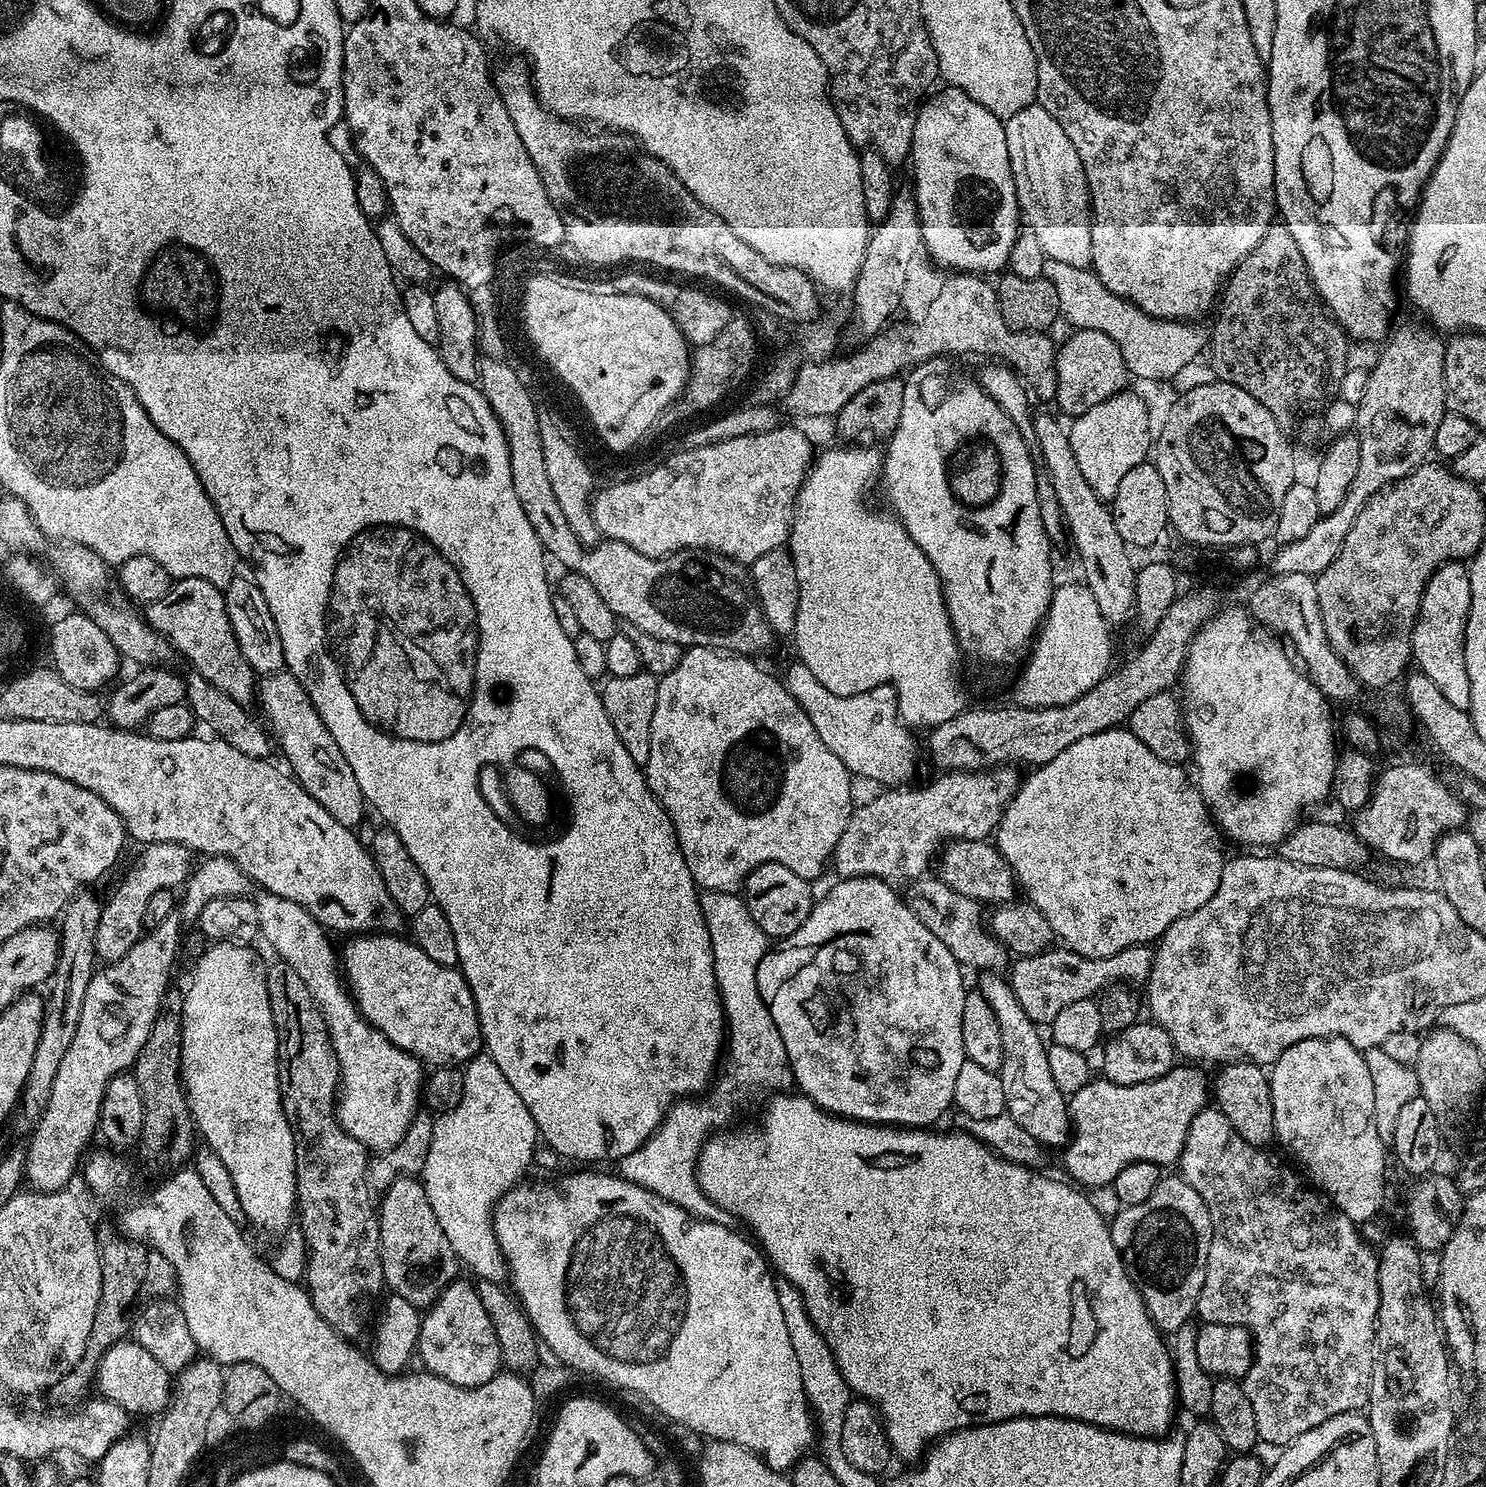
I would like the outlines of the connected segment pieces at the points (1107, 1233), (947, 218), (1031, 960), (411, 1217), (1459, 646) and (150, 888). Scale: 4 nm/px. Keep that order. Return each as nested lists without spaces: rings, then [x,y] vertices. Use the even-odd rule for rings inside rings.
[[[776,1094],[776,1095],[773,1095],[773,1096],[772,1096],[772,1097],[771,1097],[771,1099],[769,1099],[769,1100],[772,1100],[772,1101],[770,1101],[770,1102],[769,1102],[769,1104],[768,1104],[768,1105],[766,1105],[766,1106],[765,1106],[765,1108],[764,1108],[764,1117],[762,1117],[762,1118],[761,1118],[761,1120],[760,1120],[760,1128],[756,1128],[756,1129],[754,1129],[754,1130],[753,1130],[753,1132],[732,1132],[732,1131],[733,1131],[733,1130],[720,1130],[720,1131],[717,1131],[717,1132],[716,1132],[716,1133],[715,1133],[715,1134],[713,1134],[713,1135],[711,1135],[711,1136],[709,1136],[709,1137],[708,1137],[708,1139],[707,1139],[707,1140],[705,1140],[705,1141],[704,1141],[704,1149],[703,1149],[703,1150],[702,1150],[702,1151],[701,1151],[701,1152],[700,1152],[700,1157],[698,1157],[698,1159],[697,1159],[697,1160],[696,1160],[696,1181],[697,1181],[697,1182],[698,1182],[698,1184],[699,1184],[699,1186],[700,1186],[700,1188],[701,1188],[701,1190],[702,1190],[702,1191],[703,1191],[703,1192],[704,1192],[704,1193],[705,1193],[705,1194],[706,1194],[706,1198],[710,1198],[710,1202],[711,1202],[711,1203],[712,1203],[712,1204],[716,1204],[716,1205],[718,1205],[718,1206],[719,1206],[719,1207],[720,1207],[720,1211],[721,1211],[721,1213],[724,1213],[724,1214],[727,1214],[727,1215],[728,1215],[728,1212],[729,1212],[729,1214],[730,1214],[730,1215],[732,1215],[732,1216],[737,1216],[737,1218],[738,1218],[738,1219],[740,1219],[740,1220],[741,1220],[741,1222],[742,1222],[742,1223],[744,1223],[744,1224],[749,1224],[749,1226],[750,1226],[750,1227],[752,1227],[752,1232],[753,1232],[753,1233],[752,1233],[752,1232],[751,1232],[751,1235],[752,1235],[752,1236],[753,1236],[753,1237],[754,1237],[754,1240],[755,1240],[755,1243],[756,1243],[756,1244],[757,1244],[757,1245],[759,1245],[759,1247],[760,1247],[760,1248],[761,1248],[761,1249],[762,1249],[762,1251],[763,1251],[763,1253],[764,1253],[764,1255],[765,1255],[765,1257],[766,1257],[766,1259],[767,1259],[767,1261],[768,1261],[768,1263],[769,1263],[769,1265],[771,1265],[771,1267],[772,1267],[772,1268],[773,1268],[773,1269],[775,1269],[775,1271],[776,1271],[776,1272],[777,1272],[777,1273],[779,1273],[779,1275],[780,1275],[780,1276],[781,1276],[781,1277],[783,1277],[783,1279],[785,1279],[785,1280],[788,1280],[788,1281],[789,1281],[789,1282],[791,1282],[791,1284],[793,1284],[793,1286],[794,1286],[794,1287],[795,1287],[795,1288],[796,1288],[796,1289],[798,1289],[798,1291],[800,1291],[800,1293],[801,1293],[801,1294],[802,1294],[802,1298],[803,1298],[803,1299],[804,1299],[804,1305],[805,1305],[805,1306],[806,1306],[806,1310],[807,1310],[807,1311],[808,1311],[808,1317],[809,1317],[809,1318],[811,1318],[811,1319],[812,1319],[812,1321],[813,1321],[813,1322],[814,1322],[814,1326],[815,1326],[815,1327],[816,1327],[816,1328],[817,1328],[817,1330],[818,1330],[818,1331],[820,1331],[820,1332],[823,1332],[823,1333],[824,1333],[824,1341],[826,1341],[826,1342],[827,1342],[827,1344],[828,1344],[828,1345],[829,1345],[829,1346],[830,1346],[830,1350],[831,1350],[831,1351],[832,1351],[832,1356],[833,1356],[833,1357],[834,1357],[834,1359],[835,1359],[835,1360],[836,1360],[836,1361],[837,1361],[837,1362],[838,1362],[838,1370],[842,1370],[842,1378],[846,1378],[846,1382],[847,1382],[847,1383],[848,1383],[848,1387],[849,1387],[849,1388],[851,1388],[851,1389],[852,1389],[852,1391],[853,1391],[853,1393],[855,1393],[855,1395],[856,1395],[856,1396],[857,1396],[857,1397],[860,1397],[860,1398],[863,1398],[863,1399],[865,1399],[865,1400],[867,1400],[867,1401],[868,1401],[868,1403],[869,1403],[869,1404],[875,1404],[875,1406],[876,1406],[876,1411],[877,1411],[877,1412],[879,1412],[879,1414],[880,1414],[880,1419],[881,1419],[881,1420],[883,1420],[883,1422],[884,1422],[884,1433],[886,1433],[886,1434],[887,1434],[887,1435],[888,1435],[888,1443],[889,1443],[889,1444],[891,1444],[891,1445],[892,1445],[892,1450],[893,1450],[893,1453],[895,1453],[895,1455],[896,1455],[896,1456],[897,1456],[897,1457],[899,1457],[899,1459],[900,1459],[900,1456],[901,1456],[901,1458],[902,1458],[902,1459],[904,1459],[904,1460],[912,1460],[912,1461],[908,1461],[908,1462],[916,1462],[916,1461],[919,1461],[919,1460],[920,1460],[920,1459],[921,1459],[921,1457],[923,1457],[923,1455],[924,1455],[924,1453],[925,1453],[925,1451],[926,1451],[926,1449],[927,1449],[927,1448],[928,1448],[928,1447],[929,1447],[929,1445],[931,1445],[931,1444],[932,1444],[932,1443],[933,1443],[933,1441],[935,1441],[935,1440],[936,1440],[936,1439],[937,1439],[937,1438],[939,1438],[939,1437],[941,1437],[941,1436],[947,1436],[947,1435],[948,1435],[948,1433],[949,1433],[949,1432],[957,1432],[957,1431],[958,1431],[958,1430],[959,1430],[959,1428],[972,1428],[972,1427],[973,1427],[973,1426],[975,1426],[975,1425],[976,1425],[976,1424],[993,1424],[993,1423],[994,1423],[994,1422],[1002,1422],[1002,1421],[1003,1421],[1003,1420],[1009,1420],[1009,1419],[1010,1419],[1010,1418],[1018,1418],[1018,1417],[1019,1417],[1019,1416],[1057,1416],[1057,1417],[1058,1417],[1058,1418],[1070,1418],[1070,1419],[1071,1419],[1071,1420],[1081,1420],[1081,1421],[1082,1421],[1082,1422],[1086,1422],[1086,1423],[1087,1423],[1087,1424],[1093,1424],[1093,1425],[1094,1425],[1094,1426],[1098,1426],[1098,1427],[1099,1427],[1099,1428],[1110,1428],[1110,1429],[1112,1429],[1112,1431],[1114,1431],[1114,1432],[1124,1432],[1124,1433],[1126,1433],[1126,1434],[1127,1434],[1127,1435],[1128,1435],[1128,1436],[1151,1436],[1151,1437],[1153,1437],[1153,1438],[1160,1438],[1160,1437],[1163,1437],[1163,1436],[1164,1436],[1164,1435],[1165,1435],[1165,1433],[1167,1433],[1167,1432],[1168,1432],[1168,1431],[1169,1431],[1169,1429],[1171,1429],[1171,1428],[1172,1428],[1172,1427],[1173,1427],[1173,1425],[1172,1425],[1172,1426],[1171,1426],[1171,1424],[1172,1424],[1172,1415],[1174,1415],[1174,1414],[1175,1414],[1175,1412],[1178,1412],[1178,1399],[1177,1399],[1177,1386],[1176,1386],[1176,1370],[1175,1370],[1175,1369],[1174,1369],[1174,1368],[1173,1368],[1173,1353],[1172,1353],[1172,1352],[1171,1352],[1171,1351],[1170,1351],[1170,1348],[1169,1348],[1169,1345],[1168,1345],[1168,1344],[1167,1344],[1167,1343],[1166,1343],[1166,1345],[1164,1345],[1164,1340],[1165,1340],[1165,1337],[1164,1337],[1164,1336],[1163,1336],[1163,1335],[1162,1335],[1162,1333],[1161,1333],[1161,1331],[1160,1331],[1160,1329],[1159,1329],[1159,1328],[1157,1328],[1157,1326],[1156,1326],[1156,1323],[1155,1323],[1155,1322],[1154,1322],[1154,1321],[1153,1321],[1153,1320],[1152,1320],[1152,1318],[1151,1318],[1151,1316],[1150,1316],[1150,1314],[1149,1314],[1149,1313],[1148,1313],[1148,1310],[1147,1310],[1147,1308],[1146,1308],[1146,1306],[1145,1306],[1145,1305],[1144,1305],[1144,1296],[1143,1296],[1143,1295],[1142,1295],[1142,1294],[1141,1294],[1141,1293],[1140,1293],[1140,1289],[1139,1289],[1139,1288],[1137,1288],[1137,1286],[1136,1286],[1136,1283],[1134,1283],[1134,1281],[1133,1281],[1133,1280],[1131,1280],[1131,1279],[1130,1279],[1130,1278],[1129,1278],[1129,1277],[1128,1277],[1128,1267],[1126,1267],[1126,1266],[1125,1266],[1125,1265],[1124,1265],[1124,1260],[1123,1260],[1123,1259],[1122,1259],[1122,1258],[1121,1258],[1121,1257],[1120,1257],[1120,1251],[1118,1251],[1118,1250],[1117,1250],[1117,1249],[1116,1249],[1116,1247],[1115,1247],[1115,1246],[1114,1246],[1114,1238],[1113,1238],[1113,1237],[1112,1237],[1112,1230],[1111,1230],[1111,1227],[1110,1227],[1110,1224],[1109,1224],[1109,1221],[1108,1221],[1108,1220],[1107,1220],[1107,1219],[1106,1219],[1106,1217],[1104,1217],[1104,1216],[1103,1216],[1103,1215],[1102,1215],[1102,1214],[1100,1214],[1100,1213],[1098,1213],[1098,1212],[1097,1212],[1097,1210],[1094,1210],[1094,1208],[1093,1208],[1093,1206],[1091,1206],[1091,1204],[1090,1204],[1090,1202],[1089,1202],[1089,1201],[1088,1201],[1088,1197],[1087,1197],[1087,1195],[1085,1195],[1085,1193],[1084,1193],[1084,1192],[1083,1192],[1083,1191],[1081,1191],[1081,1189],[1080,1189],[1080,1188],[1079,1188],[1079,1187],[1076,1187],[1076,1186],[1073,1186],[1073,1185],[1072,1185],[1072,1184],[1071,1184],[1071,1183],[1068,1183],[1068,1184],[1069,1184],[1069,1185],[1068,1185],[1068,1184],[1063,1184],[1063,1182],[1062,1182],[1062,1181],[1060,1181],[1060,1180],[1055,1180],[1055,1178],[1054,1178],[1054,1177],[1052,1177],[1052,1176],[1044,1176],[1044,1175],[1048,1175],[1048,1174],[1045,1174],[1045,1173],[1044,1173],[1044,1172],[1043,1172],[1043,1171],[1033,1171],[1033,1170],[1032,1170],[1032,1169],[1030,1169],[1030,1168],[1026,1168],[1026,1167],[1024,1167],[1024,1166],[1022,1166],[1022,1165],[1020,1165],[1020,1164],[1013,1164],[1013,1163],[1012,1163],[1012,1162],[1010,1162],[1010,1161],[1008,1161],[1008,1160],[1004,1160],[1004,1159],[1003,1159],[1003,1157],[1001,1157],[1001,1156],[997,1156],[997,1155],[996,1155],[996,1153],[995,1153],[995,1152],[993,1152],[993,1151],[992,1151],[992,1149],[990,1149],[990,1148],[989,1148],[989,1147],[988,1147],[988,1146],[987,1146],[987,1145],[985,1145],[985,1144],[984,1144],[984,1143],[980,1143],[980,1141],[979,1141],[979,1140],[976,1140],[976,1139],[975,1139],[975,1137],[973,1137],[973,1136],[972,1136],[972,1135],[971,1135],[971,1134],[970,1134],[970,1133],[969,1133],[969,1132],[968,1132],[968,1131],[966,1131],[966,1130],[960,1130],[960,1132],[948,1132],[948,1133],[944,1133],[944,1132],[932,1132],[932,1131],[936,1131],[936,1130],[929,1130],[929,1129],[928,1129],[928,1128],[901,1128],[901,1127],[899,1127],[899,1126],[889,1126],[889,1125],[887,1125],[887,1124],[863,1124],[863,1122],[861,1122],[861,1121],[860,1121],[860,1120],[846,1120],[846,1119],[844,1119],[844,1117],[842,1117],[842,1116],[834,1116],[834,1115],[832,1115],[832,1113],[830,1113],[830,1112],[823,1112],[823,1110],[822,1110],[822,1109],[821,1109],[821,1108],[820,1108],[820,1107],[818,1107],[818,1106],[817,1106],[817,1104],[815,1104],[815,1103],[814,1103],[814,1102],[813,1102],[813,1101],[812,1101],[812,1100],[810,1100],[810,1099],[808,1099],[808,1097],[807,1097],[807,1096],[805,1096],[805,1095],[803,1095],[803,1094],[795,1094],[795,1095],[796,1095],[796,1096],[792,1096],[792,1095],[793,1095],[793,1094]],[[815,1164],[816,1164],[816,1176],[800,1176],[800,1175],[802,1175],[802,1174],[803,1174],[803,1172],[808,1172],[808,1171],[810,1171],[810,1170],[811,1170],[811,1168],[812,1168],[812,1167],[814,1167],[814,1166],[815,1166]],[[868,1192],[872,1192],[872,1200],[876,1200],[876,1244],[860,1244],[860,1232],[856,1232],[856,1216],[872,1216],[872,1212],[852,1212],[852,1208],[848,1208],[848,1200],[856,1200],[856,1196],[868,1196]]]
[[[951,86],[941,89],[941,92],[933,91],[917,107],[914,122],[910,165],[916,179],[914,195],[922,225],[922,248],[937,265],[945,264],[953,273],[999,273],[1007,269],[1008,255],[1022,231],[1020,203],[1006,150],[1004,120],[990,114],[986,106],[974,102],[970,94],[962,90]]]
[[[1052,946],[1047,951],[1013,959],[1010,964],[1010,983],[1022,1010],[1037,1026],[1051,1025],[1058,1013],[1070,1002],[1095,997],[1105,987],[1105,961],[1091,960],[1063,946]]]
[[[416,1176],[398,1178],[398,1182],[391,1184],[382,1194],[382,1200],[384,1205],[379,1205],[378,1215],[384,1283],[414,1307],[427,1310],[461,1275],[462,1265],[438,1223],[430,1198],[426,1198],[423,1183]]]
[[[1450,560],[1444,564],[1426,582],[1426,590],[1422,594],[1420,613],[1414,626],[1412,635],[1412,660],[1419,671],[1434,682],[1448,701],[1458,710],[1468,712],[1470,706],[1470,674],[1466,674],[1466,622],[1470,614],[1470,578],[1468,577],[1469,565],[1467,563]]]
[[[158,842],[141,847],[139,851],[140,857],[133,862],[132,869],[121,878],[112,897],[105,899],[100,909],[100,921],[96,927],[96,954],[104,962],[121,960],[130,950],[130,946],[140,940],[145,931],[146,905],[154,895],[154,890],[179,889],[192,874],[194,853],[185,844]]]

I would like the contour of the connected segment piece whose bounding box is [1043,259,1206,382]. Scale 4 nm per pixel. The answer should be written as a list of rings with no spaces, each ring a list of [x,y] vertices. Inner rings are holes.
[[[1045,259],[1043,276],[1054,282],[1054,290],[1058,290],[1061,317],[1065,321],[1068,319],[1073,329],[1085,328],[1106,334],[1106,338],[1122,350],[1122,358],[1133,377],[1171,381],[1186,362],[1193,361],[1205,351],[1206,332],[1199,328],[1199,323],[1159,320],[1146,314],[1130,301],[1118,298],[1118,294],[1110,294],[1096,273],[1088,268],[1066,266],[1066,262]]]

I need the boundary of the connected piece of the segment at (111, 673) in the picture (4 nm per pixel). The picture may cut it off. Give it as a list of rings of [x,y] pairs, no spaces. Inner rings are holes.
[[[72,610],[52,628],[52,660],[51,667],[66,683],[84,692],[103,689],[116,674],[118,664],[122,660],[113,640],[104,630],[98,627],[89,616],[79,610]]]

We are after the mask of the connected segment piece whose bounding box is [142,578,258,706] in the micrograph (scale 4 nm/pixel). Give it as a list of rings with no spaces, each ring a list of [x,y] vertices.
[[[206,578],[176,580],[158,602],[147,605],[142,615],[159,636],[168,639],[177,653],[180,652],[192,663],[191,671],[206,678],[222,694],[230,694],[234,702],[248,706],[258,696],[258,674],[242,658],[242,650],[234,638],[230,618],[226,614],[226,602],[221,588],[206,582]]]

